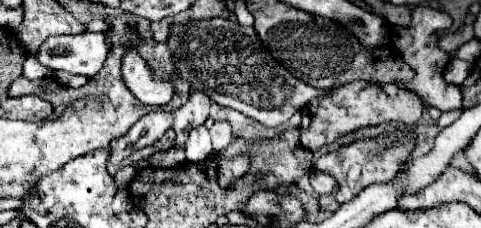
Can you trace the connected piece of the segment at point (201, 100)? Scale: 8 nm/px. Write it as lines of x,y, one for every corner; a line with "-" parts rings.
194,89
182,109
168,111
168,127
172,127
176,131
178,145
186,143
186,135
190,133
190,129
200,127
208,119
210,105
212,105
210,97
204,91

